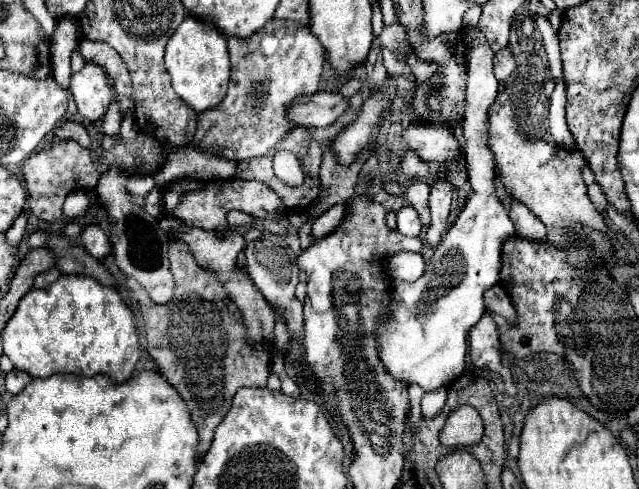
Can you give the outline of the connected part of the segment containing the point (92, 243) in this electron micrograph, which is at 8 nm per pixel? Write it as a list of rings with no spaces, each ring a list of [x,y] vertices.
[[[96,224],[84,228],[84,232],[82,232],[82,244],[98,260],[102,260],[104,256],[108,256],[112,252],[112,244],[108,244],[108,236]]]

